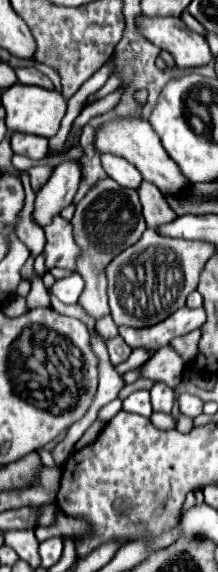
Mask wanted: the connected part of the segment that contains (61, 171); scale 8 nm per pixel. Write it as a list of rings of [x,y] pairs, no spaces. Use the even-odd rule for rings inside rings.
[[[66,158],[60,162],[50,180],[42,186],[42,190],[36,194],[34,204],[34,220],[44,226],[50,222],[50,216],[56,216],[64,206],[68,206],[78,190],[80,182],[80,166],[76,158]]]

